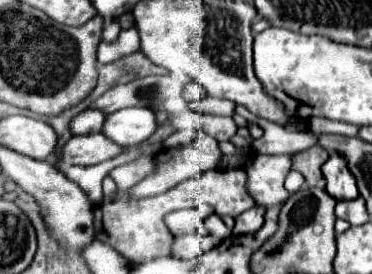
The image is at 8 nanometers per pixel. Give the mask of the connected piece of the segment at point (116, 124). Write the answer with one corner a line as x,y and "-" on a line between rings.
129,107
115,111
107,115
103,125
103,133
121,147
131,147
147,141
155,129
155,113
147,107

